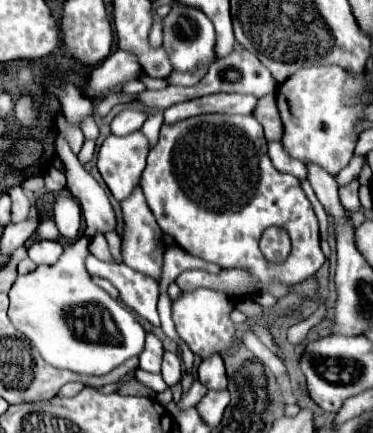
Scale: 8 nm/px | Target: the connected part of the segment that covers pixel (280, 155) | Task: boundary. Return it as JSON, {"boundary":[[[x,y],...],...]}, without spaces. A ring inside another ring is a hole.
{"boundary":[[[280,140],[268,142],[268,156],[270,156],[272,164],[276,166],[276,170],[294,174],[296,178],[306,178],[306,166],[304,166],[304,162],[298,162],[296,158],[290,158],[290,154],[286,154],[284,146],[280,144]]]}

